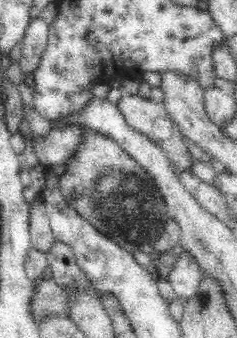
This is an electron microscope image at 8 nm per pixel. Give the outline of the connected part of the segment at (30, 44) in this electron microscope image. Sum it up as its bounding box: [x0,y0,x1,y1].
[18,17,49,77]

